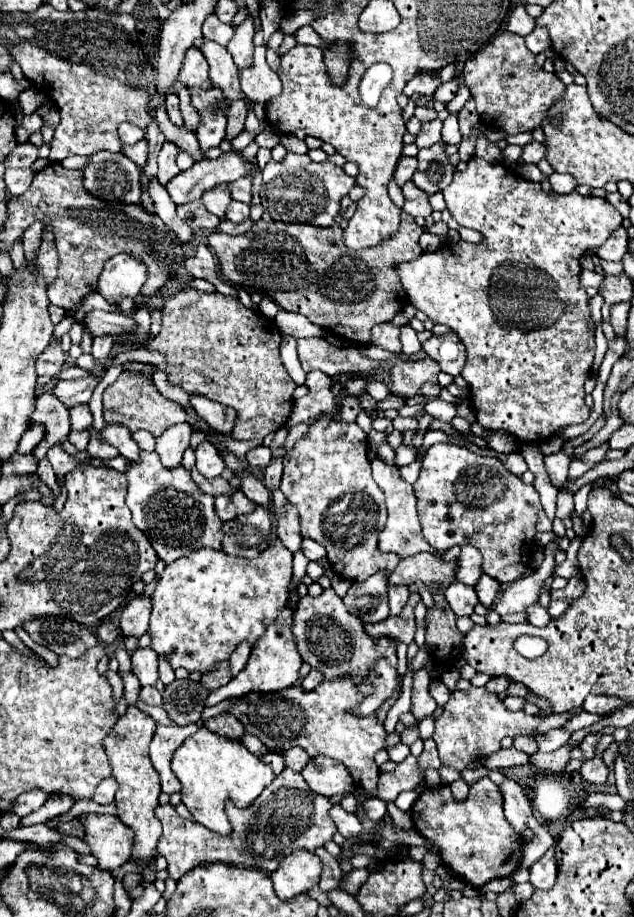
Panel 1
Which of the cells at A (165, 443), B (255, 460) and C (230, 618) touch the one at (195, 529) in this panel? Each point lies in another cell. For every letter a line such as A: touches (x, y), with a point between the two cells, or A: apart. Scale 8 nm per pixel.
A: touches (163, 464)
B: apart
C: touches (195, 550)

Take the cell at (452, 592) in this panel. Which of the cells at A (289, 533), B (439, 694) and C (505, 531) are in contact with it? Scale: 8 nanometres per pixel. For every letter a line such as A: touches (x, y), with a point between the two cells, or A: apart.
A: apart
B: apart
C: apart

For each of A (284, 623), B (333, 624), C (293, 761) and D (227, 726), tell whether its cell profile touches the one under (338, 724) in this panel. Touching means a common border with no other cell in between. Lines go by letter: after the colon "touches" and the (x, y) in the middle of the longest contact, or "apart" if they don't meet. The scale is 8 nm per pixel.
A: touches (267, 692)
B: touches (364, 699)
C: touches (302, 748)
D: touches (237, 719)

